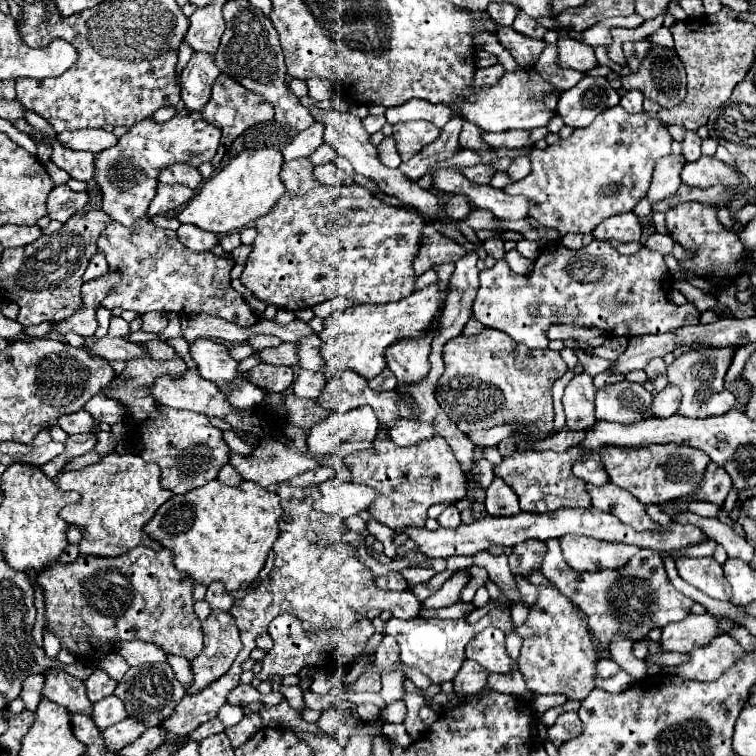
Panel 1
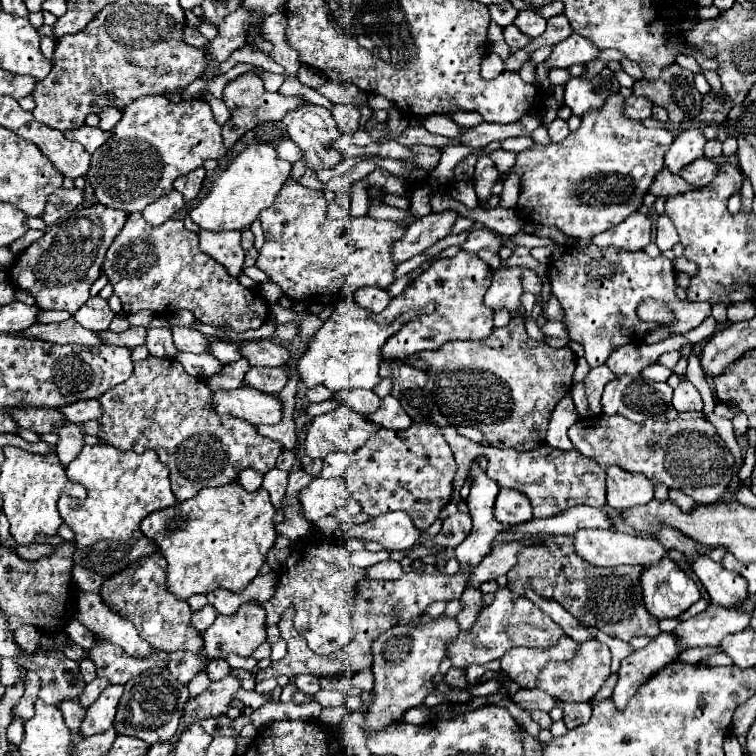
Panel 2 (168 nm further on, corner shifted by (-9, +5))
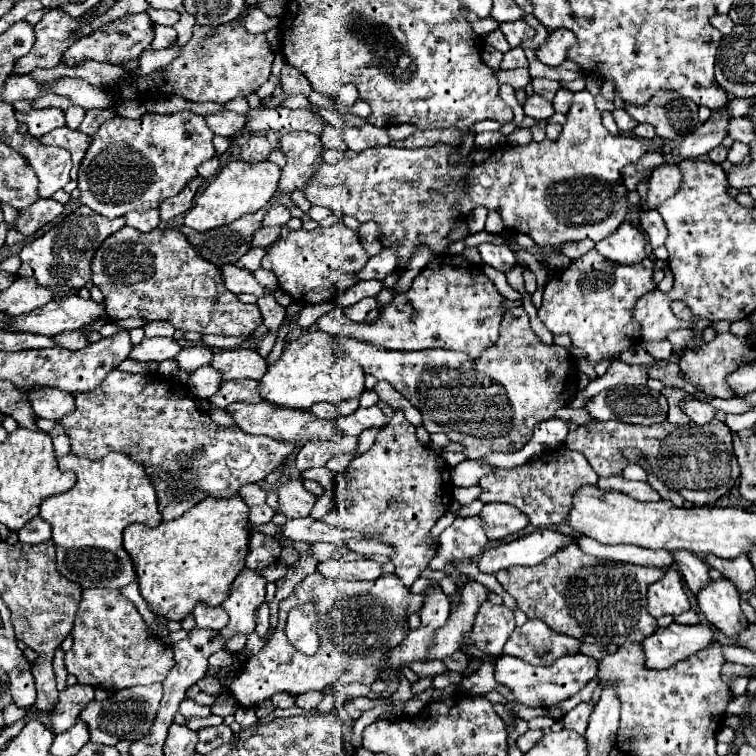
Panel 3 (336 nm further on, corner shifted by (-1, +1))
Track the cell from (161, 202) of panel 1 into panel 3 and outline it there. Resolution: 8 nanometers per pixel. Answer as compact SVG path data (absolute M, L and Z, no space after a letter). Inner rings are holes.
M150 210L150 212L130 212L126 214L126 226L132 226L140 232L150 232L160 224L160 212Z

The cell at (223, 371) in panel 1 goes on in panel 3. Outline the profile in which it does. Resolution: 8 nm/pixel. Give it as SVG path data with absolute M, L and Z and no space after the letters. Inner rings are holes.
M144 338L138 346L130 350L130 360L138 362L162 362L162 360L172 360L182 348L178 346L176 340L170 338Z

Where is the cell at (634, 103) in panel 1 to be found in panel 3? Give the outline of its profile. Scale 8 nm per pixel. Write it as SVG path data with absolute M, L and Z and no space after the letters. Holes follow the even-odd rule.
M614 110L612 116L614 116L614 122L618 124L620 132L626 132L626 134L632 132L632 130L636 128L636 124L638 124L638 122L634 122L634 120L624 112L624 110Z

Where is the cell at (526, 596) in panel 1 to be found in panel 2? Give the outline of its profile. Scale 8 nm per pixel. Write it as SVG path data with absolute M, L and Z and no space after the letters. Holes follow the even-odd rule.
M585 626L586 629L590 630L590 633L595 636L595 638L601 642L606 642L608 644L608 648L612 650L612 658L611 658L611 671L616 672L620 667L620 660L624 660L626 656L630 656L634 650L626 644L626 642L622 642L622 640L618 640L618 638L613 638L608 634L598 630L596 627Z

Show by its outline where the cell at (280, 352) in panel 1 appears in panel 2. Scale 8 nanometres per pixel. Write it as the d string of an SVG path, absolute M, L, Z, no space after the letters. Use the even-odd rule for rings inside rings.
M268 338L244 342L242 356L248 358L250 366L282 366L290 362L290 350Z

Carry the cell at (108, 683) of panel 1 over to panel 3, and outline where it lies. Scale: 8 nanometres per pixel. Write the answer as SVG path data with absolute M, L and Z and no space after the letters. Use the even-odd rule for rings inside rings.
M84 684L66 686L60 692L58 706L54 706L54 712L50 714L50 730L54 730L54 734L66 732L78 720L82 708L92 700L94 700L92 686L84 686Z

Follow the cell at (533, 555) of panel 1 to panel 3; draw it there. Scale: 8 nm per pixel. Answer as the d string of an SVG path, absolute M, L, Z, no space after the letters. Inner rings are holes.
M572 544L542 564L506 568L496 578L528 618L540 618L554 632L590 644L622 646L624 642L642 642L656 632L656 618L646 612L646 592L664 572L664 568L638 568L634 564L598 560Z

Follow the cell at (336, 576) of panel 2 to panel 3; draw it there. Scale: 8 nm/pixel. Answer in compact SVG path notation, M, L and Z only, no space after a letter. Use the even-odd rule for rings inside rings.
M302 604L302 606L288 612L286 636L288 636L290 644L296 646L302 654L312 656L318 650L314 604Z

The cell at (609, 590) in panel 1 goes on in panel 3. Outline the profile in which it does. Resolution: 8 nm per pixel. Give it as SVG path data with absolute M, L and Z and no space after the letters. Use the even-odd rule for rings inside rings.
M668 568L662 580L654 582L648 588L648 614L660 618L664 614L678 616L686 610L690 610L690 604L684 592L682 578L676 568Z

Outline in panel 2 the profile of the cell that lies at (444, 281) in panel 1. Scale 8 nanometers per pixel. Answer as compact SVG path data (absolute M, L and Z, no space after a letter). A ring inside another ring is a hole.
M458 252L452 258L440 258L432 262L418 276L418 280L412 282L412 286L408 286L400 296L396 296L388 304L386 310L378 314L378 322L380 320L390 322L394 316L400 316L402 312L408 310L418 310L426 306L426 302L430 300L438 302L432 314L422 314L416 320L410 320L396 336L386 340L382 348L384 360L396 360L396 362L410 364L418 370L426 370L426 362L422 358L414 360L420 352L436 350L450 340L484 340L486 336L490 336L494 328L492 326L494 312L482 302L484 292L490 286L490 278L492 278L492 270L476 254L470 252Z

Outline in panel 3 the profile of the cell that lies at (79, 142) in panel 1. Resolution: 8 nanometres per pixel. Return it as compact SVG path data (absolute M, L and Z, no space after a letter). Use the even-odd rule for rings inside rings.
M62 126L62 128L56 128L54 132L48 132L46 136L40 136L38 142L44 144L44 146L66 148L72 154L70 177L72 179L78 178L78 166L80 166L80 160L84 158L86 150L90 146L90 136L86 136L86 134L78 132L78 130L70 130L68 126Z

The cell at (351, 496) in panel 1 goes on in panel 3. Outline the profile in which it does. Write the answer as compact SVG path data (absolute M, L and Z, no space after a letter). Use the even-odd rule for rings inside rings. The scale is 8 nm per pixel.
M292 478L278 486L278 510L286 518L308 516L314 502L316 502L316 496L312 496L302 486L302 478Z

